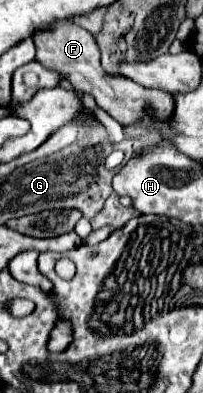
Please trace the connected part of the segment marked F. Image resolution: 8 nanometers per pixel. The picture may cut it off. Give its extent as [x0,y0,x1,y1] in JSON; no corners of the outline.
[33,21,174,125]

